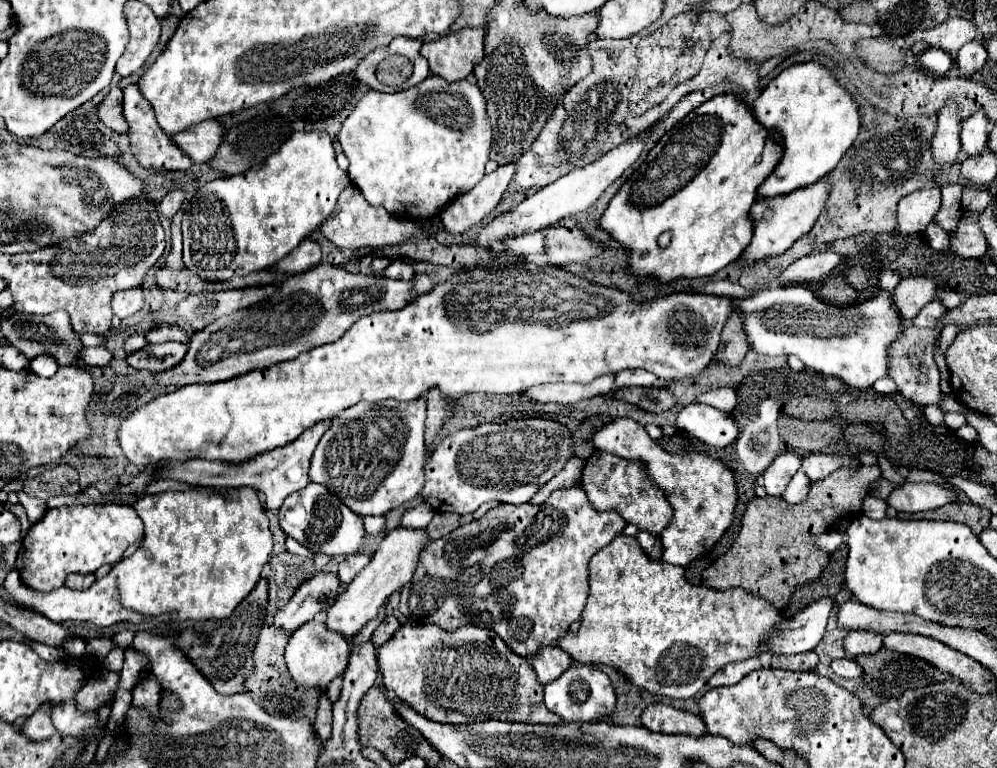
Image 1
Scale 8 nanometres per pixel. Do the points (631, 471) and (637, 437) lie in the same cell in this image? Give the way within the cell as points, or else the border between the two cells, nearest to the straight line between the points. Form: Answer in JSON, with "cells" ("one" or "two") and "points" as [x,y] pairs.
{"cells":"two","points":[[595,450],[612,453],[612,455],[622,457],[622,459],[640,462],[644,471],[648,474],[648,479],[662,491],[672,508]]}

